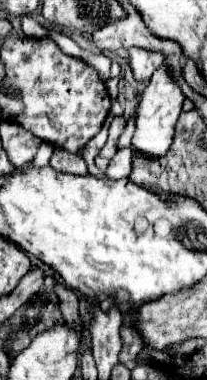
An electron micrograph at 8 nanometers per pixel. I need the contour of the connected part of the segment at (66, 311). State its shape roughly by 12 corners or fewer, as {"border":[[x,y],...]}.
{"border":[[56,283],[60,311],[68,323],[80,321],[78,295]]}

